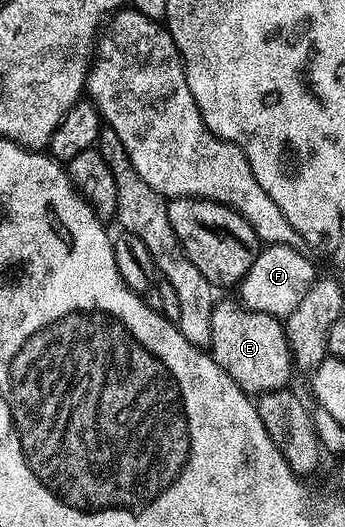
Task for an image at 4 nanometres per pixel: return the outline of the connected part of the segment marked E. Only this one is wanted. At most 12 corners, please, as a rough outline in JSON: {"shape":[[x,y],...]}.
{"shape":[[218,300],[211,355],[250,395],[295,373],[278,318]]}

